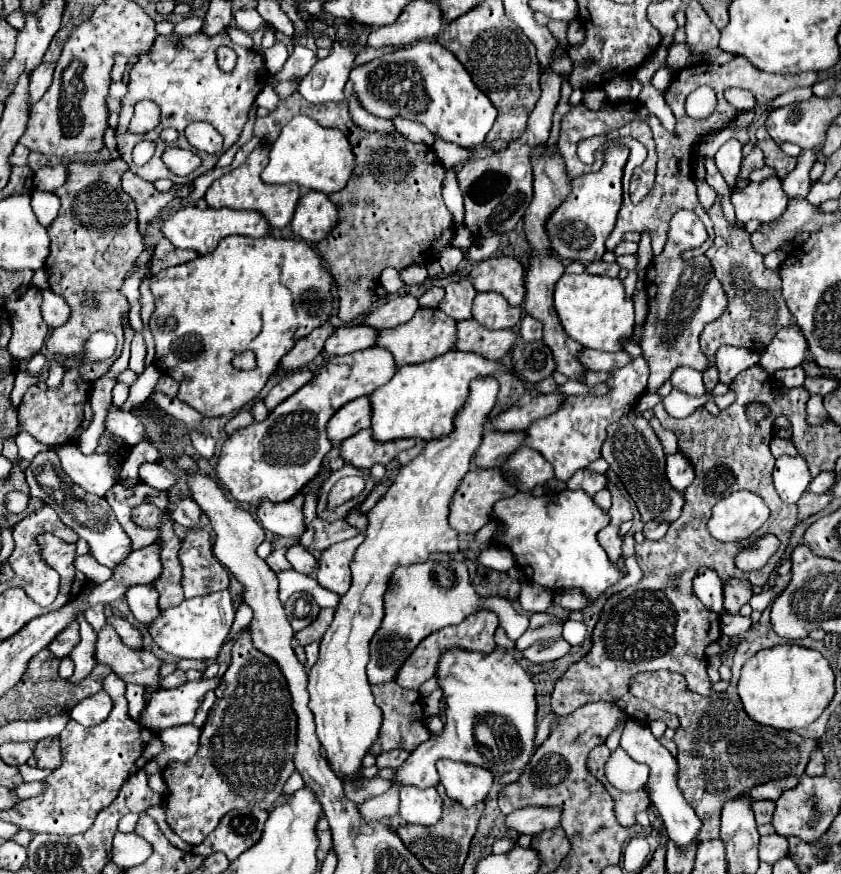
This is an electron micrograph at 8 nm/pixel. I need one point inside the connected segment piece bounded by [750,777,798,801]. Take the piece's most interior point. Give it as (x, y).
(772, 790)

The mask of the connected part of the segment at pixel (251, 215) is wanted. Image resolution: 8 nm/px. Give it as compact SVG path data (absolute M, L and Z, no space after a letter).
M194 205L182 207L172 213L162 225L164 237L178 249L190 249L198 255L210 253L218 247L218 241L228 235L248 235L248 237L264 237L268 233L268 221L256 215L256 211L232 211L232 209L198 209Z

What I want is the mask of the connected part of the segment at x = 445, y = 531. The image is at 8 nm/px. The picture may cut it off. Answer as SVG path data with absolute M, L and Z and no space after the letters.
M480 377L470 383L470 395L466 399L466 405L456 413L454 429L452 433L426 441L420 455L416 455L410 463L402 465L398 475L394 477L388 491L380 497L380 501L368 511L368 527L366 527L366 539L358 547L354 561L352 561L352 585L346 595L340 597L340 603L334 611L334 621L324 633L320 641L320 655L316 665L308 673L308 693L310 693L310 711L316 717L316 733L326 749L328 763L334 771L344 773L348 779L358 779L356 773L362 769L362 759L370 745L376 741L380 725L382 725L382 711L374 703L370 683L366 677L366 663L368 663L368 645L374 635L374 631L380 627L384 617L384 593L388 589L388 583L392 579L392 573L396 567L408 567L414 563L424 563L430 559L432 553L454 553L458 551L456 531L448 525L448 505L456 491L456 487L462 483L464 475L470 471L470 461L476 453L476 447L482 441L484 425L488 423L490 411L496 403L498 395L498 383L496 377Z

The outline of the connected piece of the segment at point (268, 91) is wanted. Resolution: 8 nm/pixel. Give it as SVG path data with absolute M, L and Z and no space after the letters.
M265 85L262 88L262 91L256 98L256 104L258 106L267 107L270 112L276 108L278 101L279 97L277 93L274 92L274 89L268 85Z

